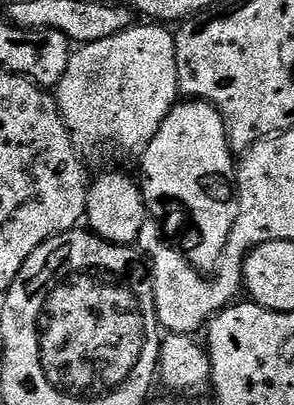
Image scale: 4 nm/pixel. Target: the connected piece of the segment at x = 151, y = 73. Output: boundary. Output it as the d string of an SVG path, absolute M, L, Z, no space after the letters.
M149 22L146 28L134 26L128 28L125 32L115 34L111 38L103 38L99 42L91 42L90 44L82 44L70 55L67 62L67 74L63 74L63 78L57 83L55 89L55 99L57 105L61 108L61 116L65 120L65 126L69 129L70 136L73 137L73 143L78 149L97 148L100 144L114 144L117 148L137 148L144 149L146 144L151 142L151 138L155 138L155 134L159 130L159 126L163 122L163 118L167 118L167 114L173 109L174 104L178 103L179 93L177 91L177 67L175 66L175 36L172 31L168 32L168 27L158 26L156 23Z

